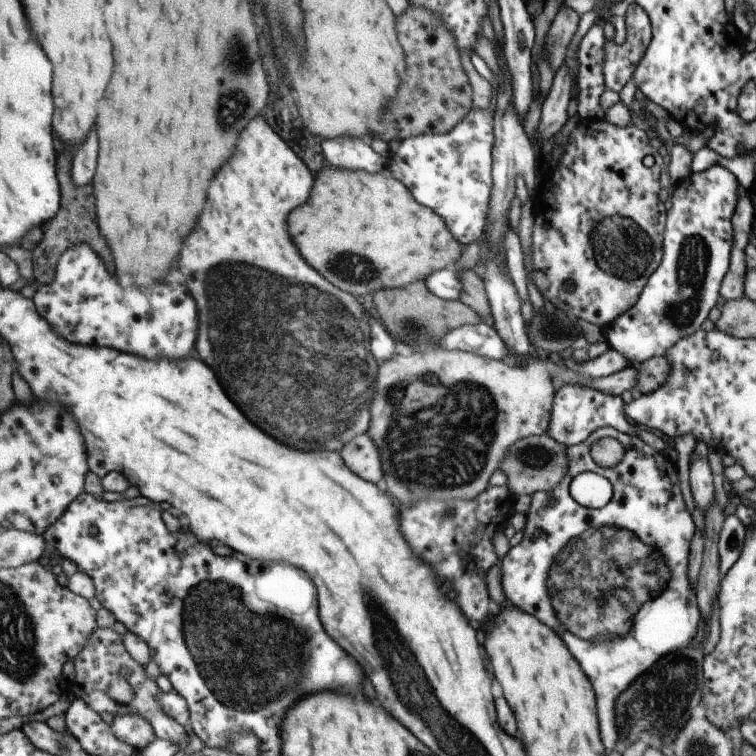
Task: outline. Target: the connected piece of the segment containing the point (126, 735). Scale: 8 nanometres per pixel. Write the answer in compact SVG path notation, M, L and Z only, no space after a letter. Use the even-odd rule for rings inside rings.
M139 713L114 716L111 728L123 743L134 746L138 751L158 739L154 726Z

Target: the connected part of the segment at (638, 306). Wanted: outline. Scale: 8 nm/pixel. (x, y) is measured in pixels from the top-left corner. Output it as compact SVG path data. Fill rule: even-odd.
M714 164L698 173L690 173L687 179L673 188L659 266L650 274L636 304L603 328L609 348L619 351L631 366L637 366L651 357L663 357L675 342L690 337L715 306L719 298L717 290L729 266L733 241L730 218L737 204L738 186L737 179L729 170Z

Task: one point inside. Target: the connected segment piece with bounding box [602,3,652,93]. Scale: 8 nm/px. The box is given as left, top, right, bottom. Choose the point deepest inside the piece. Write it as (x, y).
(620, 60)

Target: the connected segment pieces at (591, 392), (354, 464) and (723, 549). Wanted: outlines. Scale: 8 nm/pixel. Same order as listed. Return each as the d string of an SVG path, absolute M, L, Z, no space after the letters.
M561 386L559 390L554 391L553 412L550 413L549 428L545 433L566 447L589 439L590 434L601 427L611 427L635 437L635 428L625 421L624 413L625 404L621 397L606 395L589 387Z
M363 433L343 445L339 454L343 454L342 462L355 470L359 478L367 478L367 482L375 484L383 476L377 448L370 435Z
M729 514L721 524L718 534L718 571L720 580L739 558L746 528L736 514Z

